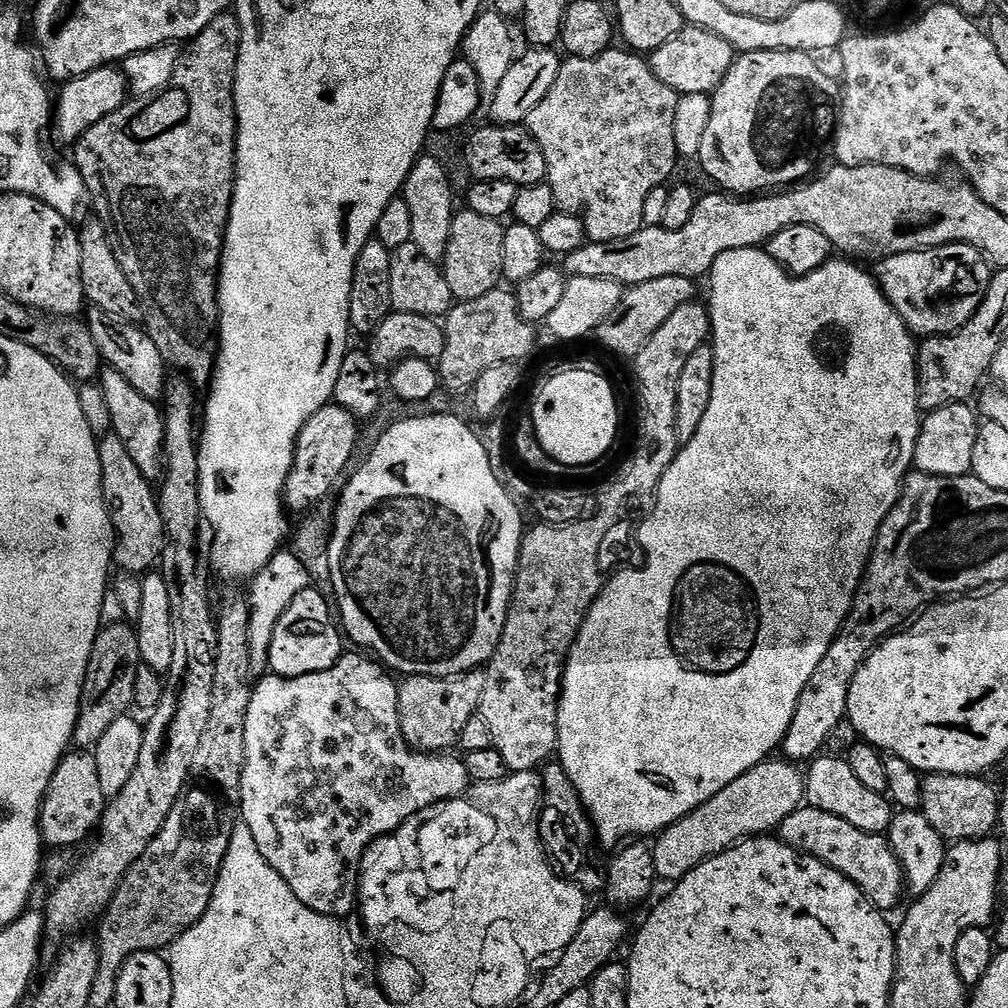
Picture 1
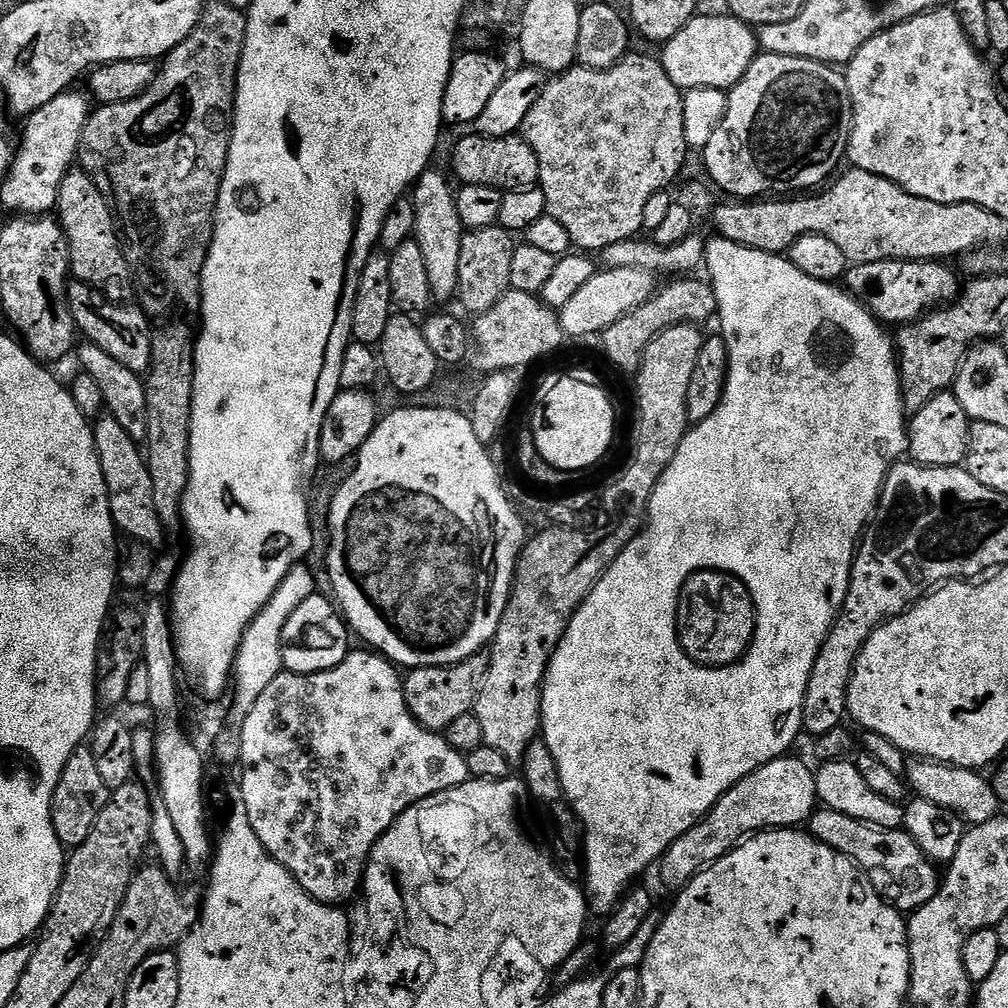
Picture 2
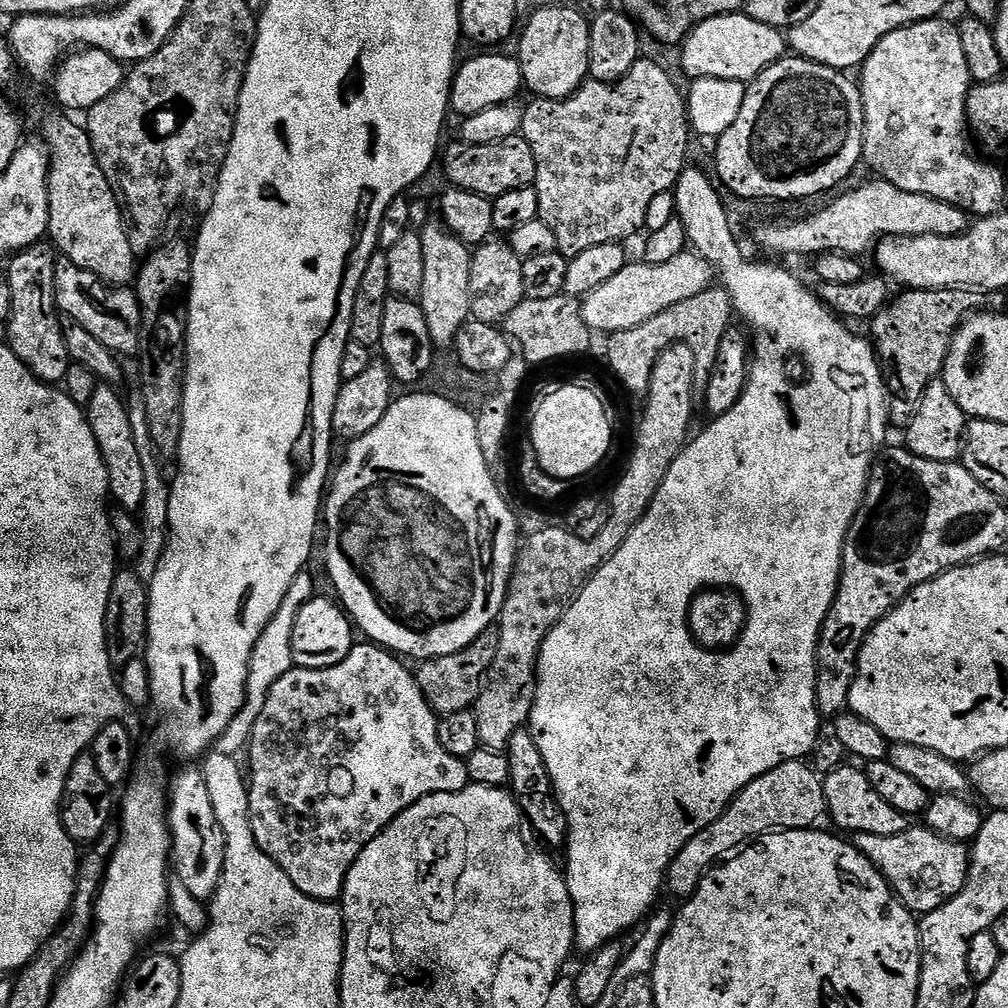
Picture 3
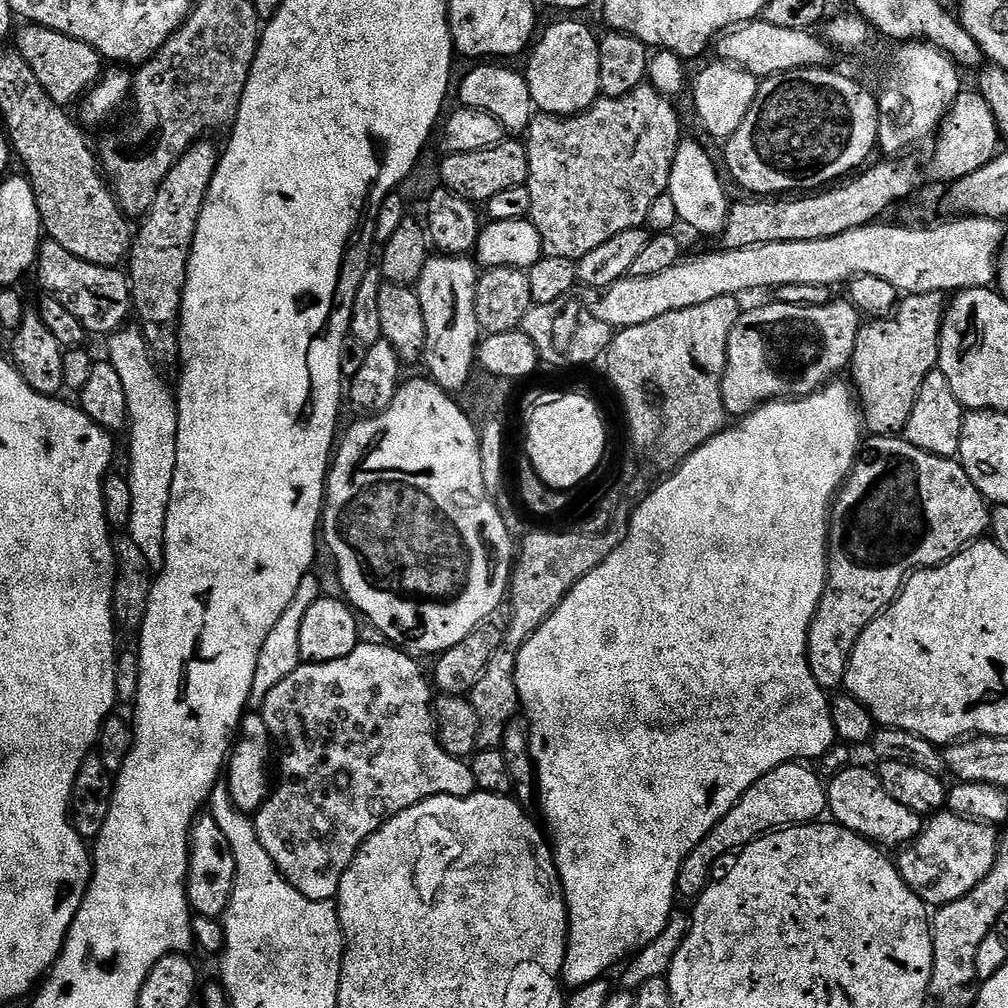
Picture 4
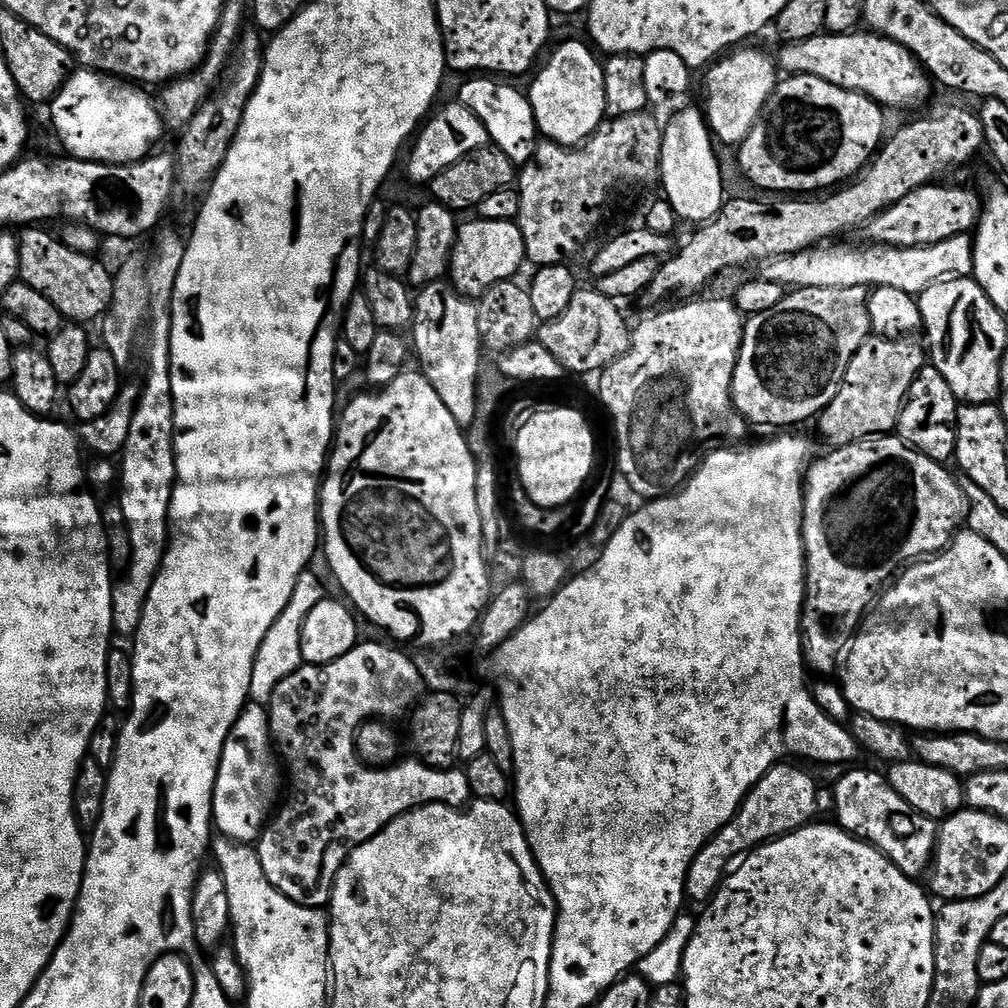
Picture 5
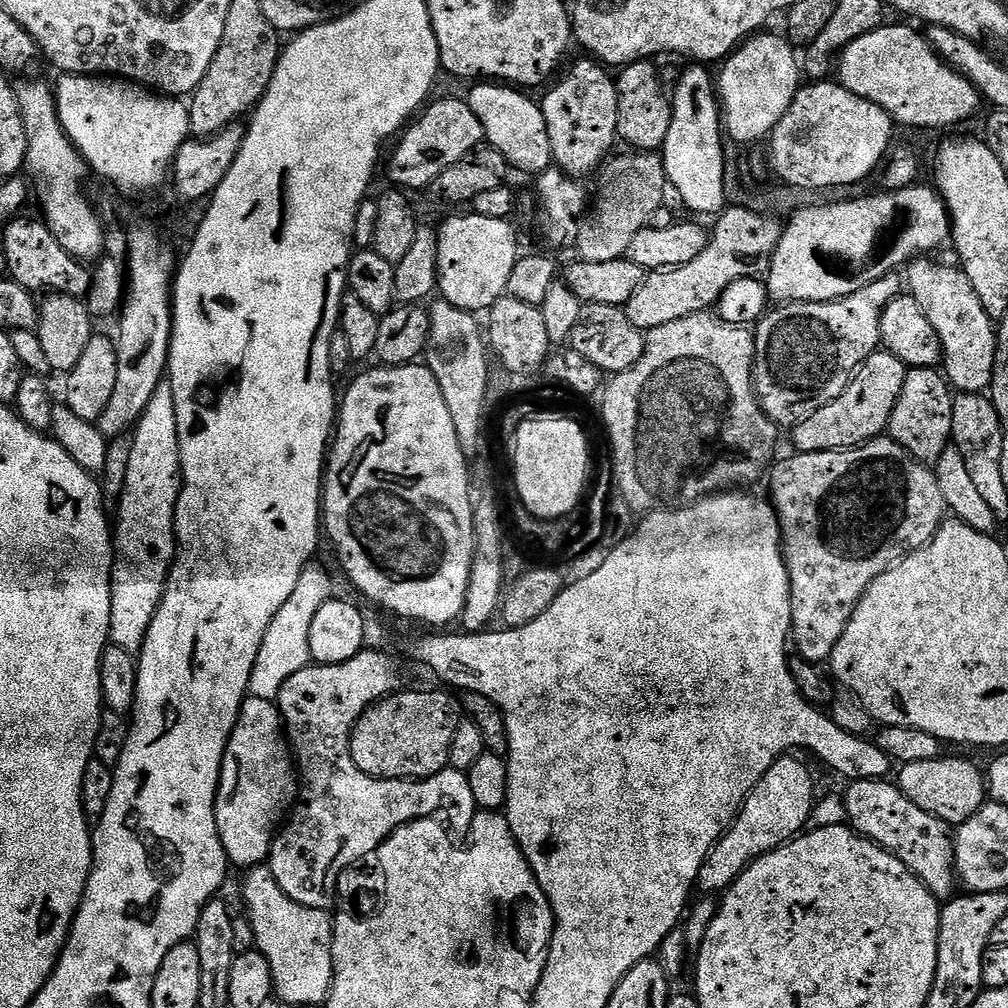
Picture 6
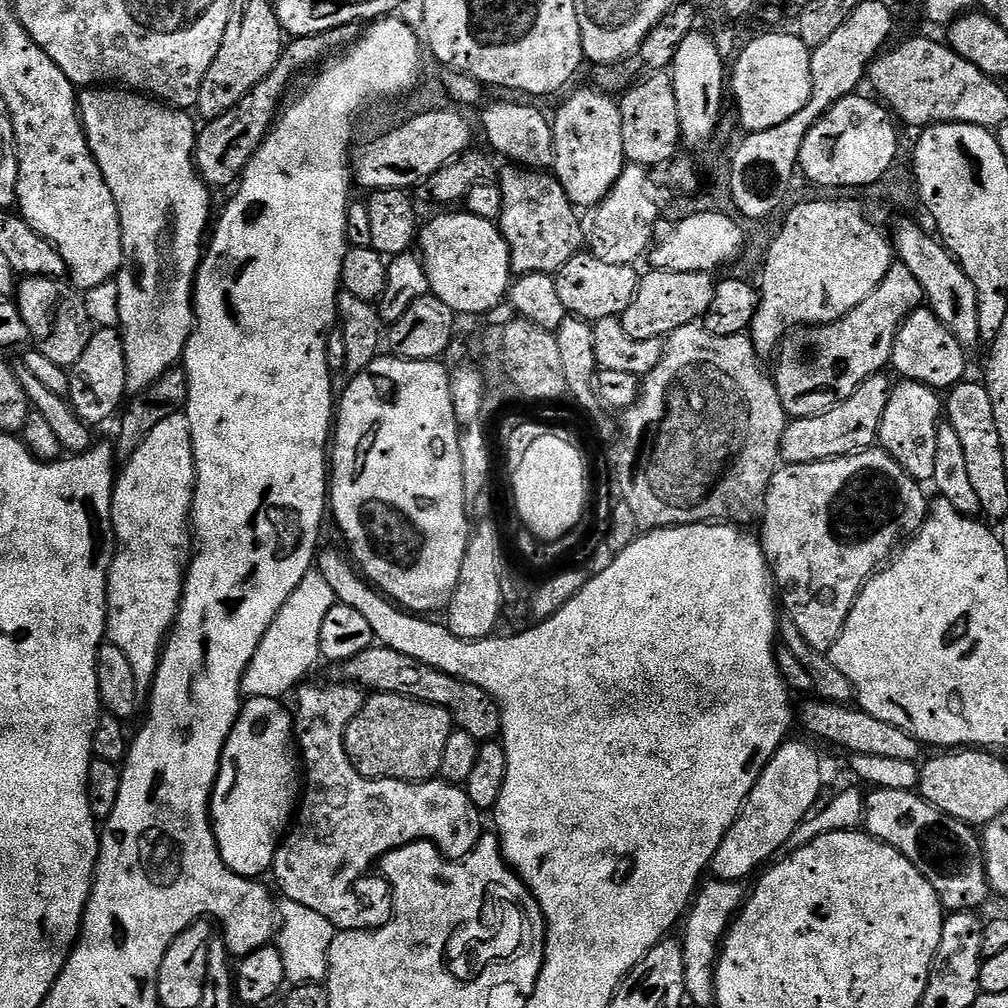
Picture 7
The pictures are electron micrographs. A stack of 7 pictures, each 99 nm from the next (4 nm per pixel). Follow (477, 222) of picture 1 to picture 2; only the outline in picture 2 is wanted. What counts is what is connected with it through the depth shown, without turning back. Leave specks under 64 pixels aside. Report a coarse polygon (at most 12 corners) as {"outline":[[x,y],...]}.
{"outline":[[465,231],[456,296],[490,310],[510,291],[513,233]]}

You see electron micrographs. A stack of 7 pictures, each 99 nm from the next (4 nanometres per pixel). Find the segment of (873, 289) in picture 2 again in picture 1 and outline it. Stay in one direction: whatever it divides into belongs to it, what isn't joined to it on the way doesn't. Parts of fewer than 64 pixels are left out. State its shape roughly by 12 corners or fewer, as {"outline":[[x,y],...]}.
{"outline":[[974,246],[888,256],[876,285],[913,337],[949,336],[986,298]]}

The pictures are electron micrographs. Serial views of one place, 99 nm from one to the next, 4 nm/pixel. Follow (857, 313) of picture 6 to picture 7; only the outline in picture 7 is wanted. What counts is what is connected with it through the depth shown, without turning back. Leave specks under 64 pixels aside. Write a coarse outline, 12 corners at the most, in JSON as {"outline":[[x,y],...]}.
{"outline":[[896,262],[850,314],[788,333],[774,379],[792,418],[817,416],[891,365],[924,303]]}

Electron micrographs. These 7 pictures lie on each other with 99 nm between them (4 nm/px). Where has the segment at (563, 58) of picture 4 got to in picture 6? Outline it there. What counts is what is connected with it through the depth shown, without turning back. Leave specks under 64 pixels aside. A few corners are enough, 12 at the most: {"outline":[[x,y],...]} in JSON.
{"outline":[[583,59],[542,99],[555,167],[599,169],[618,140],[616,81]]}

